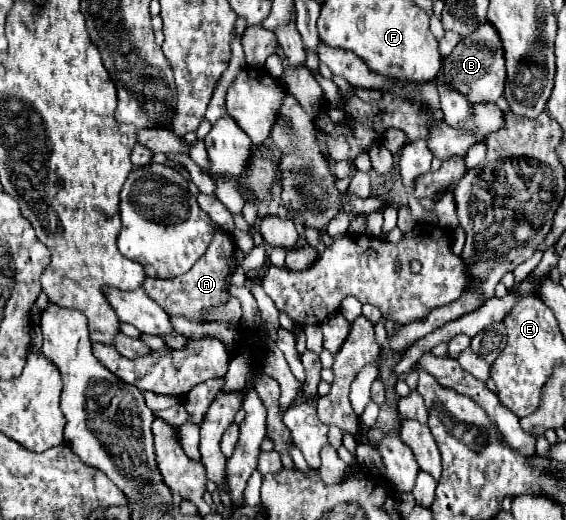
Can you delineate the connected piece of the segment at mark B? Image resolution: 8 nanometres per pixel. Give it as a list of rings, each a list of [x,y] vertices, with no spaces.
[[[490,22],[480,24],[472,36],[466,36],[462,44],[458,44],[458,48],[454,48],[454,52],[444,58],[444,68],[446,76],[454,80],[454,86],[460,92],[466,92],[466,98],[472,104],[474,100],[496,102],[504,94],[504,84],[506,84],[506,60],[498,30]]]

